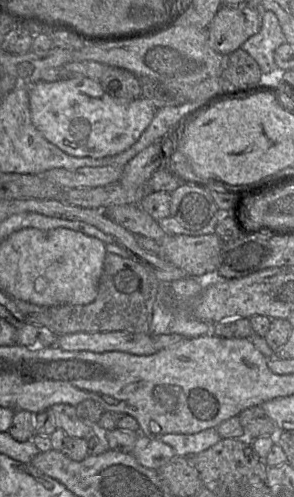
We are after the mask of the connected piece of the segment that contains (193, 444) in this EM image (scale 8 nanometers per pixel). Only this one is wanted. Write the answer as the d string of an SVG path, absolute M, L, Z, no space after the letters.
M209 428L194 434L165 434L159 439L172 447L176 456L185 458L189 454L198 455L222 438L215 428Z

